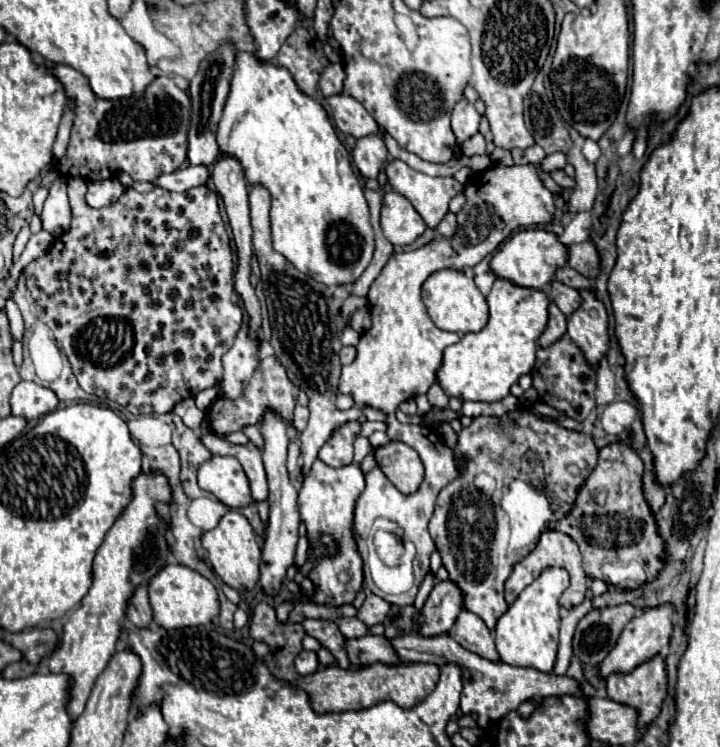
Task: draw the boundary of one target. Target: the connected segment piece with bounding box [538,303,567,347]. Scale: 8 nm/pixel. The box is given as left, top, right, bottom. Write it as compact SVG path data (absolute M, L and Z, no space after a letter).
M550 303L550 307L548 307L548 325L546 325L546 329L544 329L544 333L540 335L540 345L542 347L548 347L548 345L552 345L554 341L558 341L564 333L567 331L567 318L560 313L560 309L554 305L554 303Z

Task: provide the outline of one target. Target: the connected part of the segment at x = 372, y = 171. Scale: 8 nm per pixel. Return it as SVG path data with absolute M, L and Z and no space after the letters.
M366 135L366 137L356 139L352 159L354 159L354 165L358 167L358 171L366 179L370 179L370 177L376 179L382 165L388 159L388 151L386 151L382 137L380 135Z

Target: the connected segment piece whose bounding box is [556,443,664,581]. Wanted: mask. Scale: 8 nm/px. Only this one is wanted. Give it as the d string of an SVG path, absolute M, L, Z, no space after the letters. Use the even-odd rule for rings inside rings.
M612 443L606 445L598 451L598 463L594 467L594 471L590 473L590 477L586 479L586 483L582 485L582 489L578 491L576 497L576 505L574 509L568 513L568 517L564 517L562 521L556 523L556 531L562 531L566 535L570 535L576 545L580 547L582 553L582 563L584 563L584 571L586 575L594 577L594 579L606 579L606 575L602 573L602 565L604 563L638 563L644 569L646 581L656 577L656 571L662 567L662 557L664 557L664 541L660 539L658 531L656 531L656 523L650 515L650 509L642 497L642 459L624 443ZM598 489L606 489L608 497L606 503L600 507L592 501L592 493Z

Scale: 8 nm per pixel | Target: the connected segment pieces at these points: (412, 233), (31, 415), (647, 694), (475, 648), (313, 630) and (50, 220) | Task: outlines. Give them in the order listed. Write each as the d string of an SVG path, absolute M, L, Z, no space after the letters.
M390 191L384 195L382 231L392 245L410 245L426 231L426 225L404 195Z
M20 381L12 391L12 415L24 417L26 421L38 421L46 413L58 407L58 397L52 389L40 387L32 381Z
M656 655L628 675L610 675L606 679L606 691L608 699L636 709L636 729L642 731L660 713L660 705L666 697L664 659Z
M462 609L454 627L450 629L450 637L456 639L464 649L480 655L480 657L486 657L486 659L492 659L492 661L498 661L498 651L494 647L494 637L490 633L490 629L484 625L484 621L470 613L468 609Z
M306 619L302 621L302 627L308 635L316 637L322 647L330 649L332 655L336 657L338 665L348 669L350 667L350 661L346 657L346 651L344 651L344 635L338 631L338 627L334 625L334 621L318 621L318 619Z
M58 177L50 187L50 195L44 203L42 229L54 237L60 237L60 233L68 231L68 225L70 225L70 205L66 195L66 183L62 177Z

